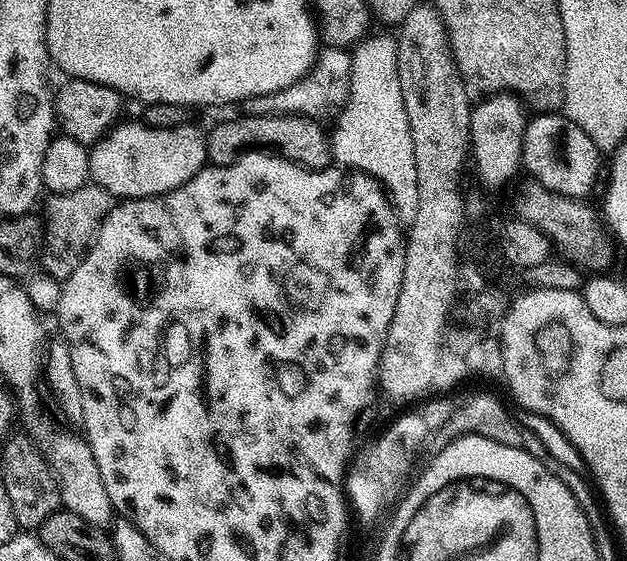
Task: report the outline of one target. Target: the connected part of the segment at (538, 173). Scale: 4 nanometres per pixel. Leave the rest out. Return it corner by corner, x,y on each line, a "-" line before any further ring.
539,113
528,118
527,128
523,130
521,167
524,172
531,174
528,176
534,182
540,183
545,189
570,199
586,200
587,194
599,183
599,158
599,148
595,147
591,138
566,115

